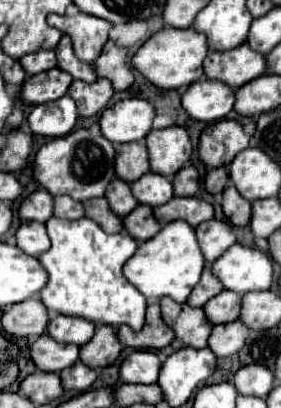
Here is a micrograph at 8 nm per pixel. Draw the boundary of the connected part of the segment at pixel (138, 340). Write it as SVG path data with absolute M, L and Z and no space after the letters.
M150 303L146 307L146 323L140 331L132 331L128 325L120 325L116 335L124 347L132 349L162 349L174 339L174 331L160 317L158 303Z

